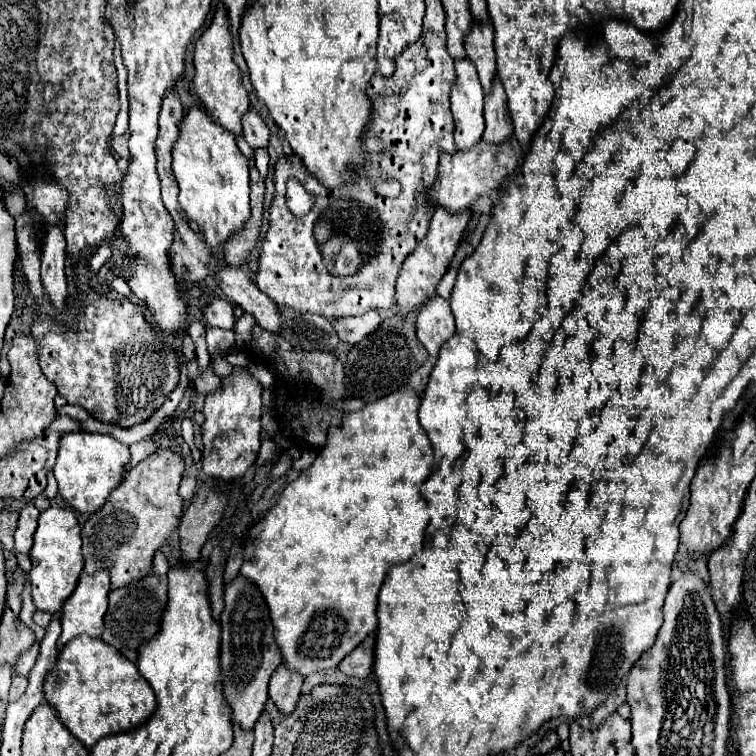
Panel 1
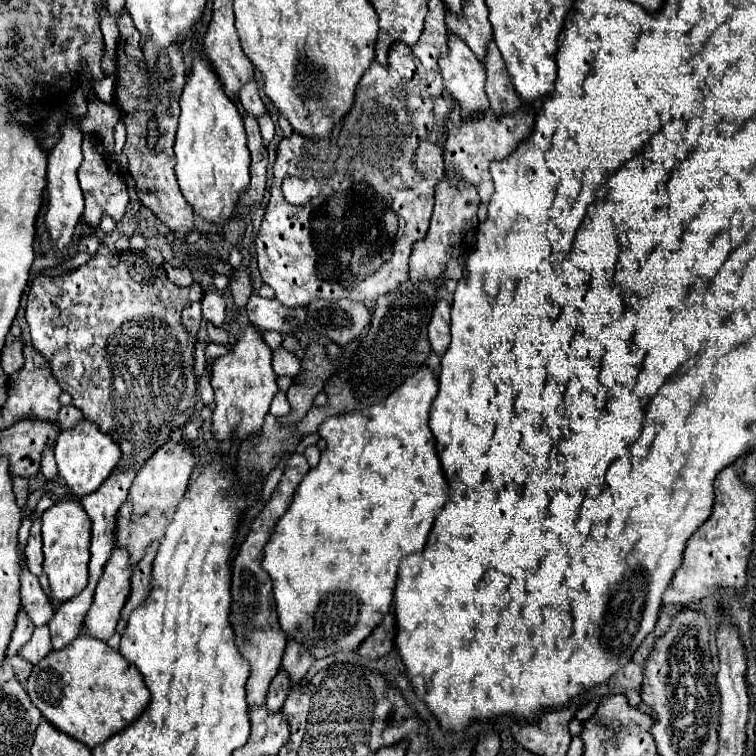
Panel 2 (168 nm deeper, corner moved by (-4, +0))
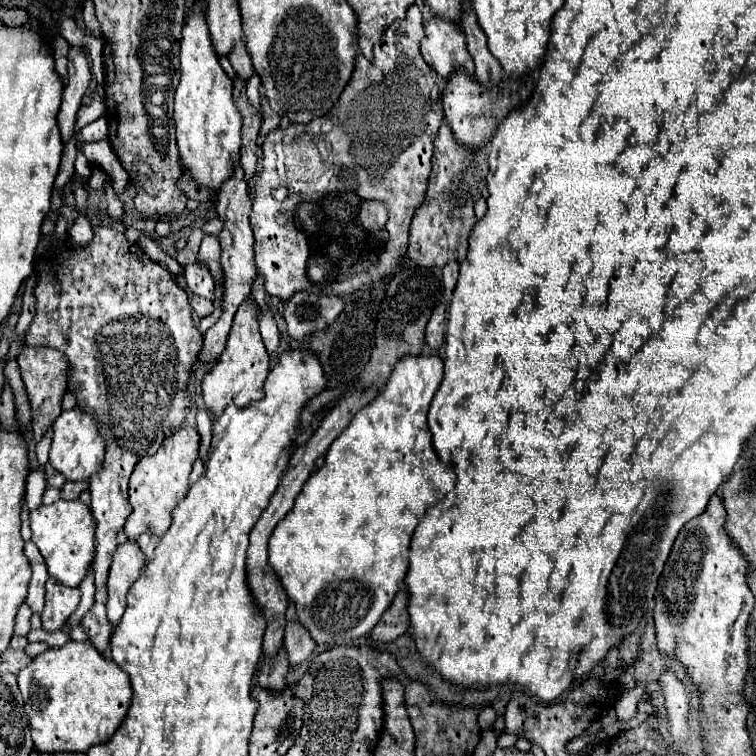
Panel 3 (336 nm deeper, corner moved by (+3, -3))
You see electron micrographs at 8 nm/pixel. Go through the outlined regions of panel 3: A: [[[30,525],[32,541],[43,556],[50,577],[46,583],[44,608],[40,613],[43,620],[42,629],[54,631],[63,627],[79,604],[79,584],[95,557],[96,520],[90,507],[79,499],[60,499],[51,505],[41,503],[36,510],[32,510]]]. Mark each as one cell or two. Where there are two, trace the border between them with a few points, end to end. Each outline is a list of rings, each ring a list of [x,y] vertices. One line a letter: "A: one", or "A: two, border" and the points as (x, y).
A: two, border (50, 578), (69, 587), (78, 587)

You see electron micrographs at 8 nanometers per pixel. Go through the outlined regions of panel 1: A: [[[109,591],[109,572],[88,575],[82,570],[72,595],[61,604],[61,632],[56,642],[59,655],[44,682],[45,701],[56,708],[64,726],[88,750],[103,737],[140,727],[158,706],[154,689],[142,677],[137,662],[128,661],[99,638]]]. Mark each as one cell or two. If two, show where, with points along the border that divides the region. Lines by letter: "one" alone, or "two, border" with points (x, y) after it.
A: two, border (98, 638), (84, 633), (79, 634), (59, 650)

